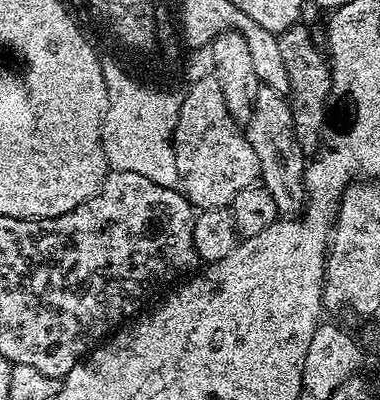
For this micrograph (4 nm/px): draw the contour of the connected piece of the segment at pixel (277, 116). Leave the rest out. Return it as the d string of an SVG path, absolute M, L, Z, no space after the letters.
M259 85L254 95L254 114L245 123L244 133L258 157L261 185L266 187L272 200L276 200L279 215L297 215L304 206L304 175L308 162L302 159L304 151L294 135L294 114L289 101L271 86Z

